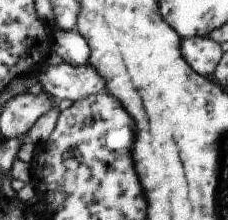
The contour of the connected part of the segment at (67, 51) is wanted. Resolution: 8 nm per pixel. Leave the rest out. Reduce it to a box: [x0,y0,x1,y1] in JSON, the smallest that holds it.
[51,28,90,66]

